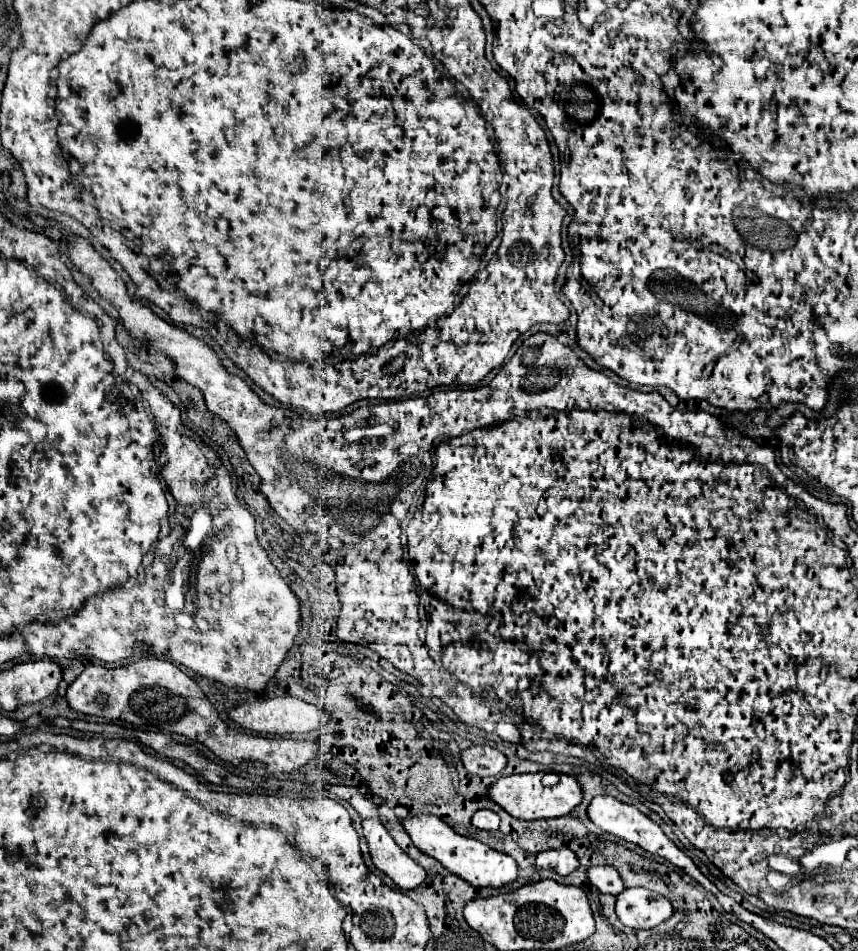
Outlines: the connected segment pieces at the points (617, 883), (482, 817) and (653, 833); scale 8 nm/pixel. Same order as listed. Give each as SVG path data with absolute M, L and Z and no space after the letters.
M610 865L588 869L588 879L600 893L618 895L618 893L624 891L624 883L622 883L620 873L614 867L610 867Z
M480 809L480 811L474 813L472 823L474 823L474 827L478 827L478 829L496 831L496 829L498 829L498 823L500 823L500 817L498 817L494 811L490 811L490 809Z
M598 795L598 797L592 799L592 803L590 803L590 807L588 807L588 817L590 817L592 823L598 825L602 831L606 831L606 833L610 833L610 835L616 835L616 837L620 837L620 839L624 839L624 841L630 841L630 843L634 843L634 845L640 845L642 849L646 849L646 851L652 853L652 855L658 855L658 857L668 859L670 863L674 863L676 867L690 877L691 875L698 876L702 873L694 861L689 858L688 855L682 853L682 851L664 835L664 831L662 831L650 817L646 817L640 809L636 809L636 807L632 807L632 805L628 805L628 803L622 803L622 801L614 799L614 797L610 797L610 795Z

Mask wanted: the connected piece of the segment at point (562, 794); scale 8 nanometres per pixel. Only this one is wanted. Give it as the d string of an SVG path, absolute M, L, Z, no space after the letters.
M528 773L528 775L510 775L510 777L500 777L488 791L490 799L496 801L500 807L504 807L512 817L524 819L524 821L534 821L534 819L554 819L554 817L564 817L568 815L574 807L582 803L582 787L580 783L570 777L570 775L560 775L560 783L554 787L544 787L542 785L544 773Z

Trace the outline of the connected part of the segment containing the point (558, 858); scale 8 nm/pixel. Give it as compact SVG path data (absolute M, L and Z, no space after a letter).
M550 849L550 851L542 851L536 855L536 867L538 869L552 869L558 875L570 875L574 873L580 863L578 857L570 851L570 849Z

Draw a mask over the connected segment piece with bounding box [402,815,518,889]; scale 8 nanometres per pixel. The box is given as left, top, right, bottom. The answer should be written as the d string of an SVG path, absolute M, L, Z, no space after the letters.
M418 815L418 817L406 819L402 823L404 823L406 833L410 835L414 845L422 853L434 857L446 869L450 869L454 875L462 877L464 881L468 881L470 885L474 885L478 889L482 889L482 887L498 889L498 887L510 885L510 883L514 883L518 879L518 863L510 855L494 851L492 847L488 847L488 845L484 845L484 843L480 843L476 839L458 835L452 827L448 827L444 821L440 821L434 815Z

